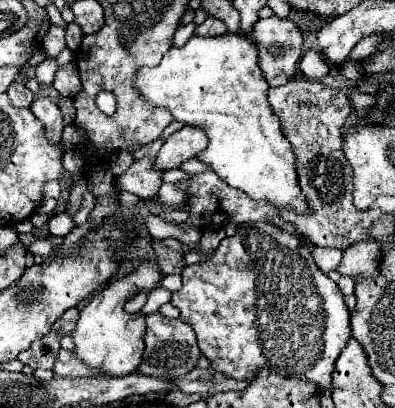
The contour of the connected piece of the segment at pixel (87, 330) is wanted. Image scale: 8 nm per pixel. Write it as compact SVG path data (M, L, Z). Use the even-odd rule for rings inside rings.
M143 263L137 271L127 275L121 281L109 283L103 291L99 291L79 313L79 321L71 333L75 343L75 353L83 365L89 369L101 369L101 377L125 377L137 371L143 357L143 333L145 333L145 317L143 315L129 315L123 311L123 305L129 293L137 293L141 289L153 289L161 279L161 271L151 265Z

